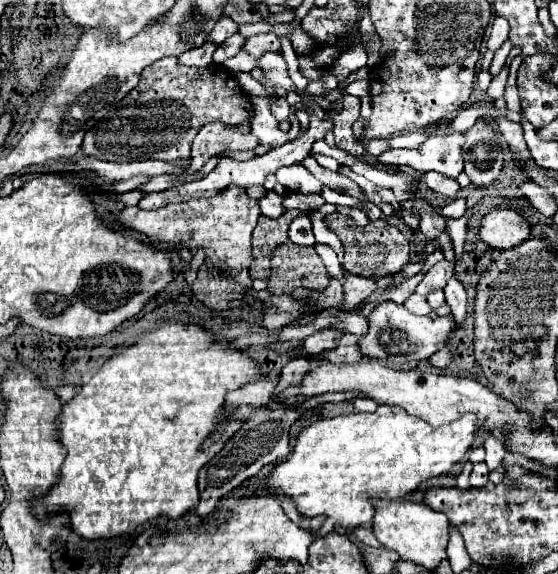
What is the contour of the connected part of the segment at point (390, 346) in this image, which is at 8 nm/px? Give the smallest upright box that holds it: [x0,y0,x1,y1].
[359,302,457,370]

